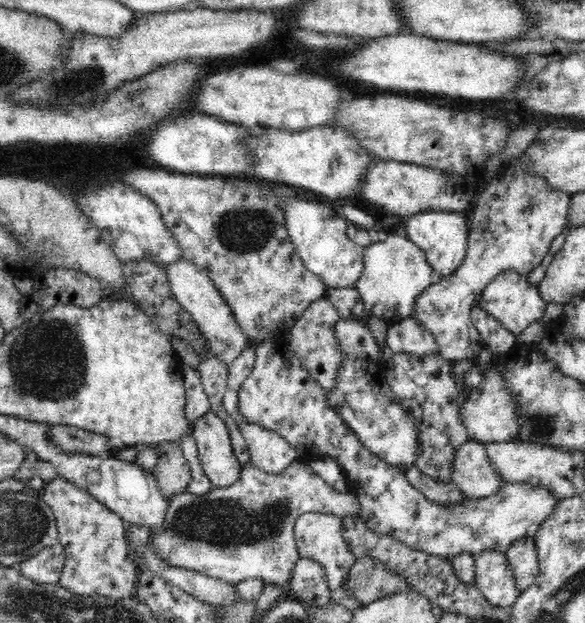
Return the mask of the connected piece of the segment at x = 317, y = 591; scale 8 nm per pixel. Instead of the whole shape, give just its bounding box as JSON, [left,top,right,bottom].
[287,558,331,606]

